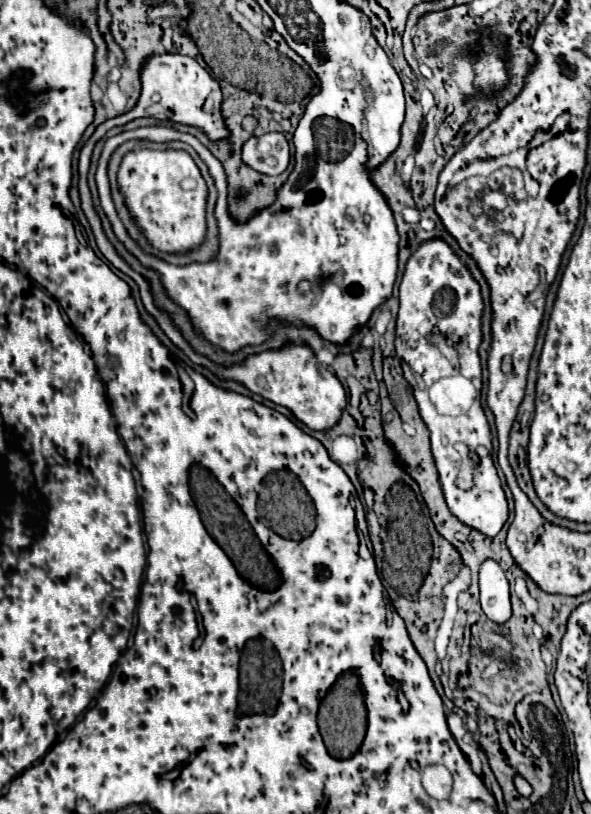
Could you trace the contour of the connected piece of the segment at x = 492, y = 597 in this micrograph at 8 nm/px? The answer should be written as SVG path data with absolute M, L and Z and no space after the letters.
M488 559L479 570L479 602L482 611L494 623L504 623L512 615L510 611L510 587L500 565Z

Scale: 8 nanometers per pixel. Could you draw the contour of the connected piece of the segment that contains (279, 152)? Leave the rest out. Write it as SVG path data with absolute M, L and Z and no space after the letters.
M266 133L262 137L250 137L242 143L246 149L246 165L260 173L280 175L290 161L288 141L282 133Z

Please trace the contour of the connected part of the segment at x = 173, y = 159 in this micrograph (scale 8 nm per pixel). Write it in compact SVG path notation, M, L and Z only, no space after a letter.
M182 149L128 151L118 169L118 189L124 203L144 233L146 241L162 251L184 255L198 249L206 239L208 185L194 159Z

